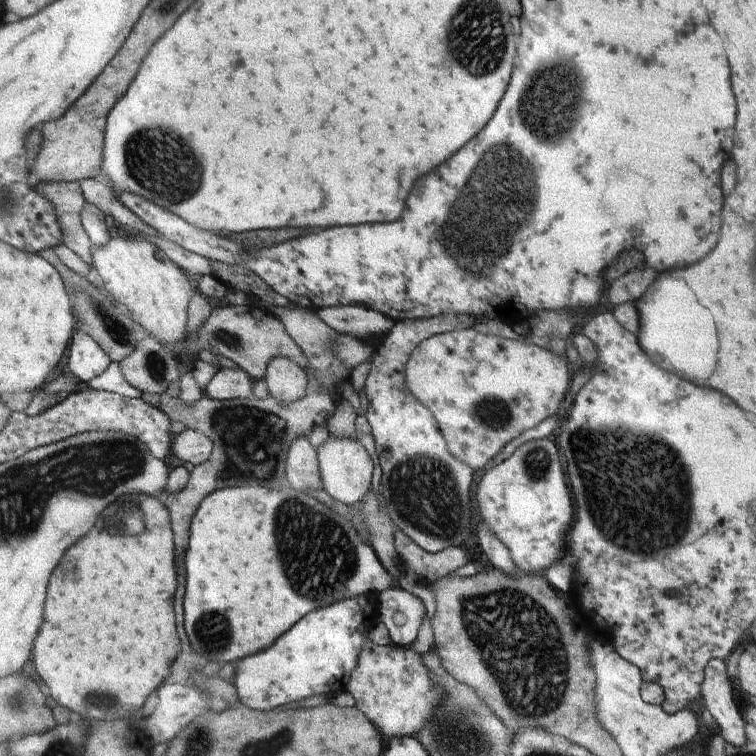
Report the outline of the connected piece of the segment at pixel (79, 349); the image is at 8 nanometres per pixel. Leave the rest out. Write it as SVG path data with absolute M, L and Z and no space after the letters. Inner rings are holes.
M78 330L70 346L68 367L79 382L89 382L105 374L111 366L111 358L89 334Z

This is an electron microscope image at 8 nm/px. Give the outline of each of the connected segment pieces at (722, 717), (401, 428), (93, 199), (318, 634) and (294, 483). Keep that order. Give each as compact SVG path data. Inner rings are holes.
M709 659L702 675L700 697L717 724L718 734L733 746L744 745L747 740L743 731L745 720L733 702L731 678L726 673L724 660Z
M441 314L431 318L419 318L414 322L415 342L413 344L380 344L372 353L372 367L366 378L365 393L368 403L366 419L376 442L376 453L382 468L379 492L385 498L385 510L395 527L403 530L413 542L430 553L439 553L449 547L464 547L471 538L471 484L475 480L473 469L460 461L448 447L436 416L414 397L407 387L405 370L409 357L428 338L439 333L469 329L480 322L483 314Z
M85 179L80 181L84 197L89 203L98 206L107 216L112 216L128 230L139 232L149 237L163 237L144 219L139 218L132 210L124 205L111 186L99 182L99 180Z
M375 593L335 602L307 614L276 644L234 665L234 685L240 702L256 710L271 711L297 705L304 698L317 694L331 698L348 691L348 681L357 669L365 642L370 640L374 619L378 616Z
M299 436L291 442L287 452L285 472L292 488L300 492L323 490L317 449L311 446L307 436Z

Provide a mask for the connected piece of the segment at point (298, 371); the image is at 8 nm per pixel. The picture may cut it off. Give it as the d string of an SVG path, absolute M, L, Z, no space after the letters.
M273 358L269 362L265 382L269 395L275 396L279 402L291 404L307 396L307 374L305 370L289 358Z

